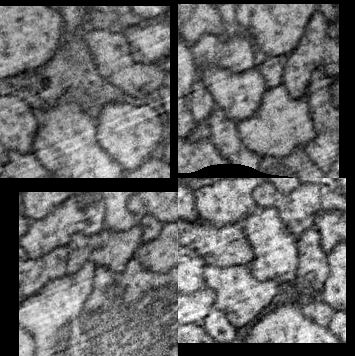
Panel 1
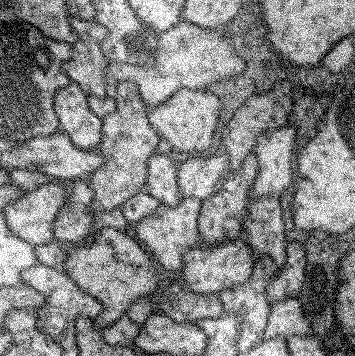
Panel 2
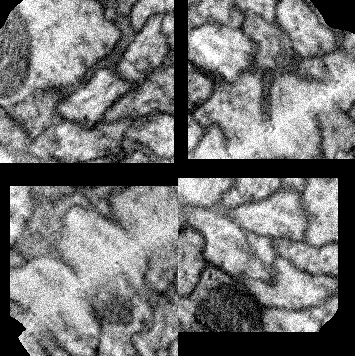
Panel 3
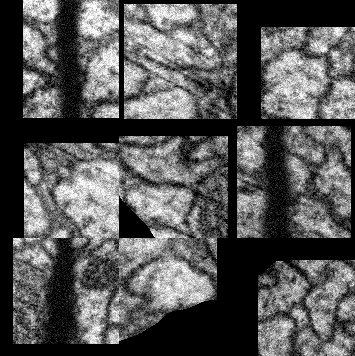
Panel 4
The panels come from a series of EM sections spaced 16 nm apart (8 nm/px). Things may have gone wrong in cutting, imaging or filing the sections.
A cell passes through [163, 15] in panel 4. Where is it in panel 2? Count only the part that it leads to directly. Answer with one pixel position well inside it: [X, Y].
[273, 150]

